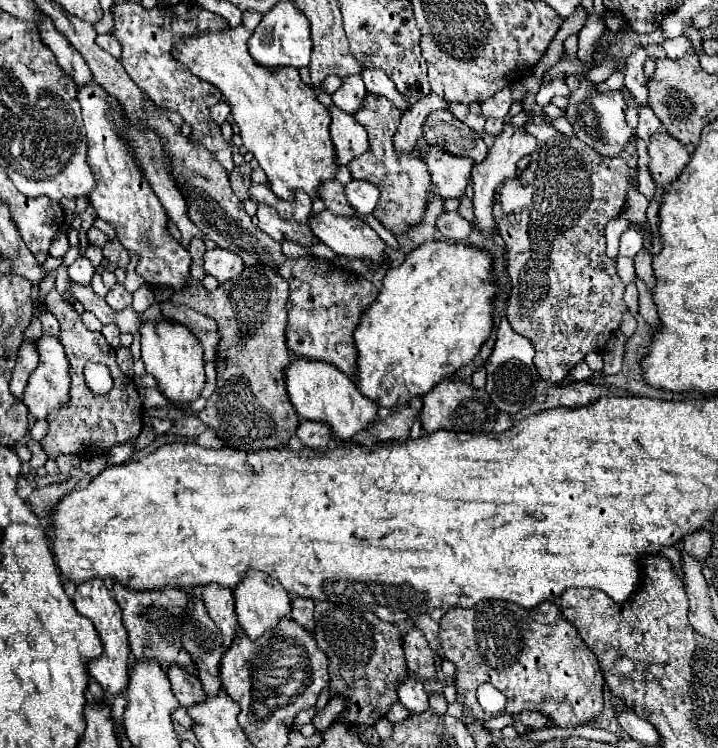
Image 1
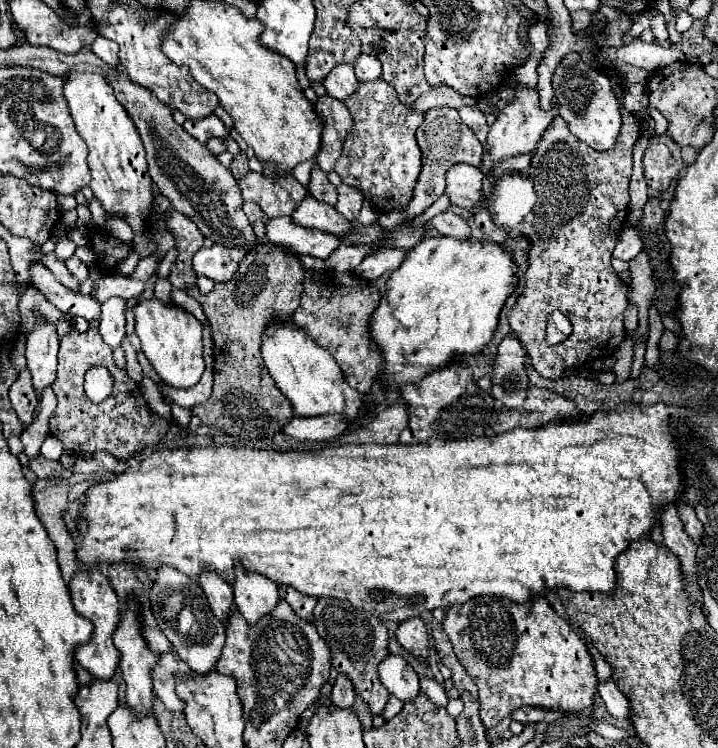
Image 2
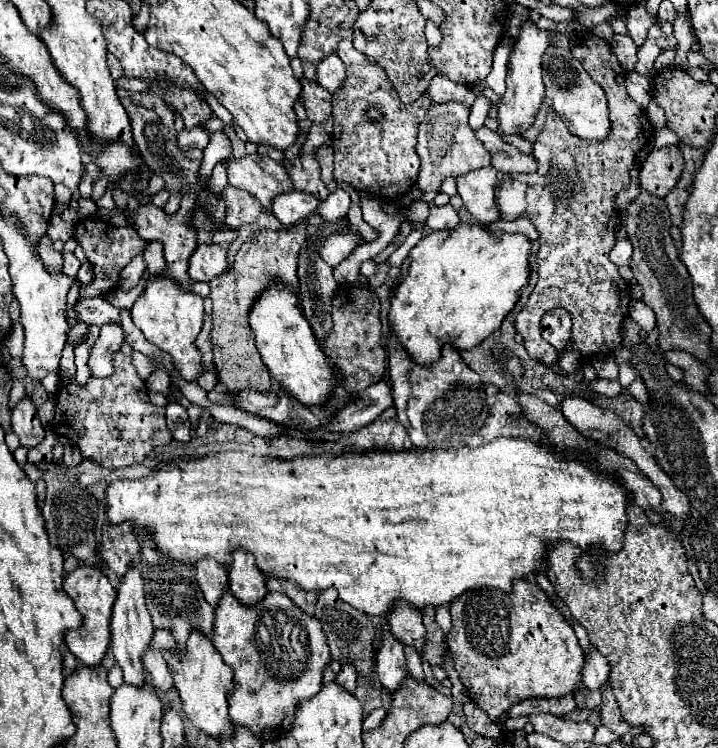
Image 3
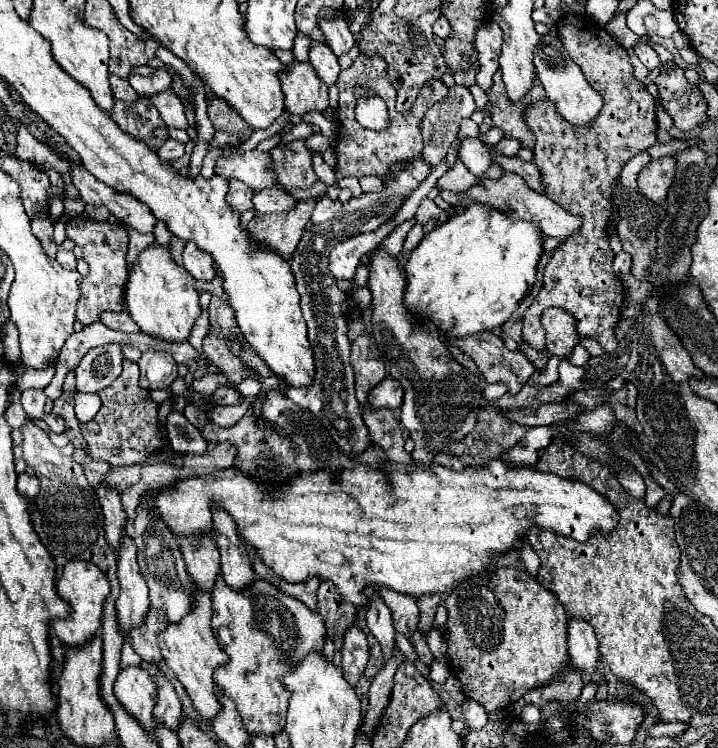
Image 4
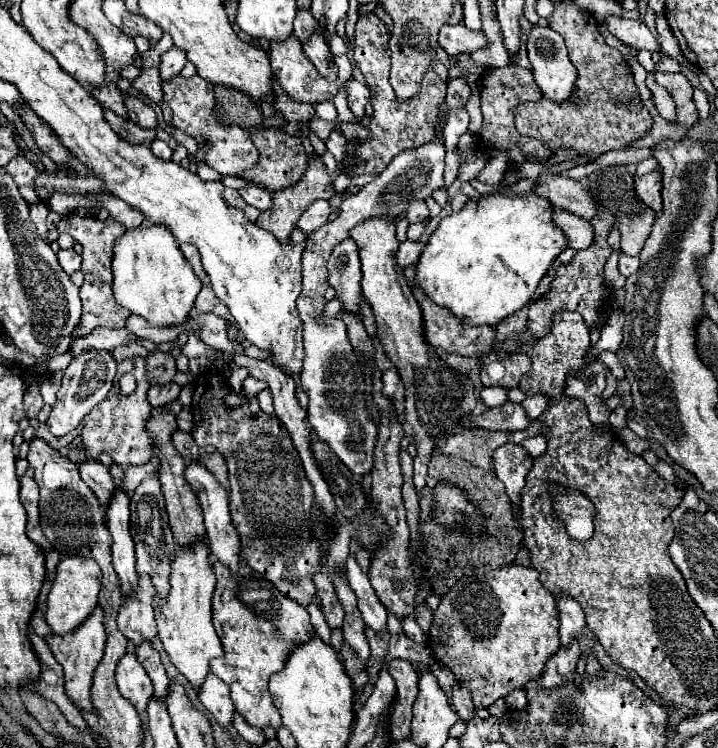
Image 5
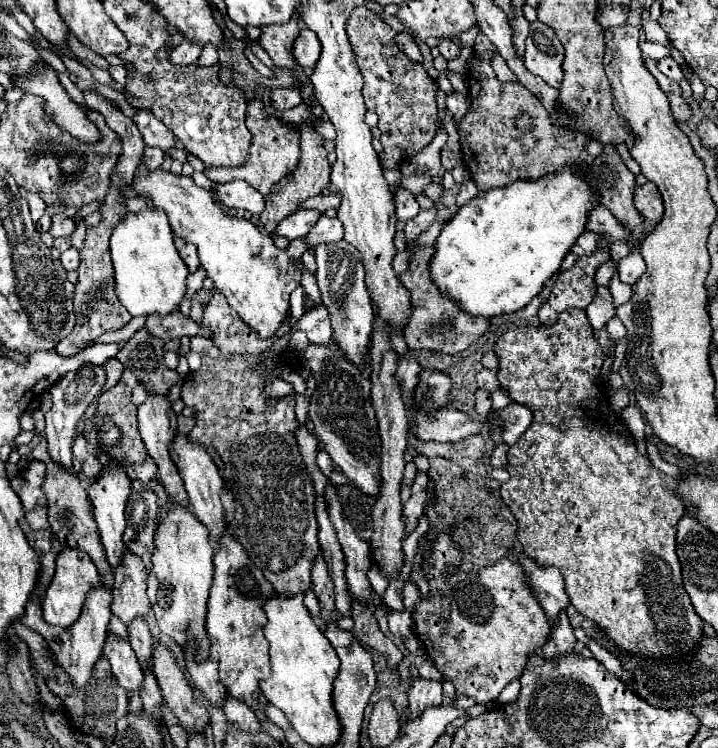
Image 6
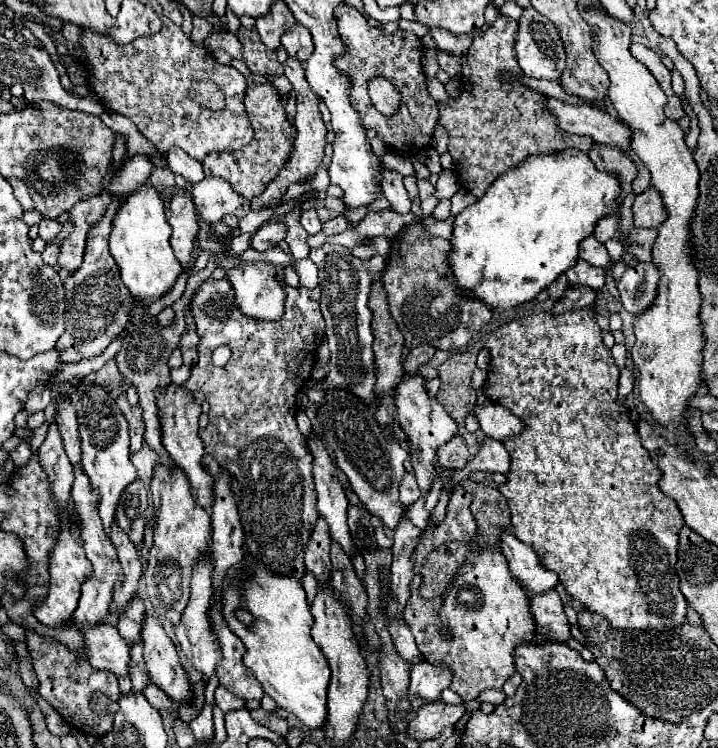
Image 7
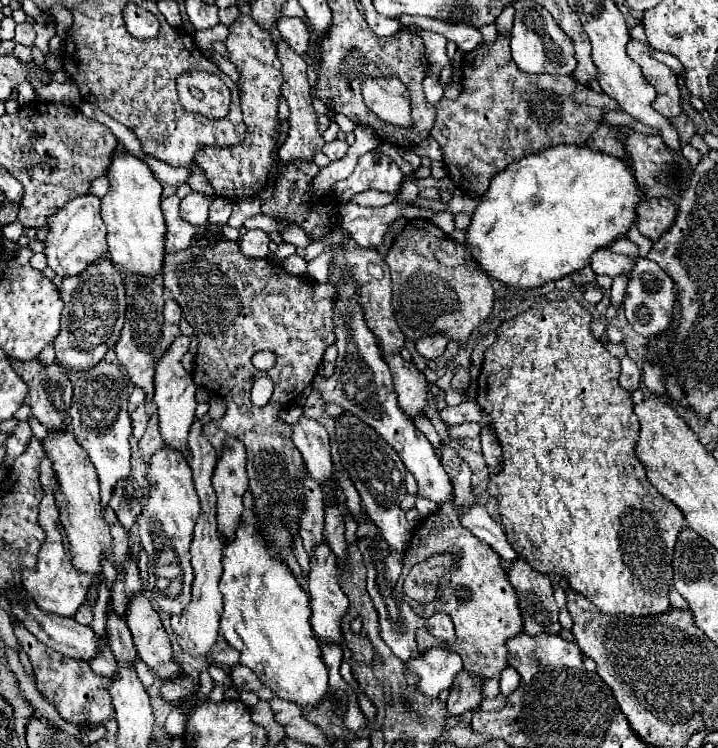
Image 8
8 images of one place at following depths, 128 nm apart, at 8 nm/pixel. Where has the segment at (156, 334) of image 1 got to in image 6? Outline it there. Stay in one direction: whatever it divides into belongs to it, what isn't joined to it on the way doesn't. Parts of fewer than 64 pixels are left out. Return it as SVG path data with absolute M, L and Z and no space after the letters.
M146 206L136 214L128 212L110 236L110 252L114 262L118 300L122 300L124 308L130 312L132 318L142 314L164 316L178 310L178 304L186 292L188 268L178 256L172 228L162 210Z

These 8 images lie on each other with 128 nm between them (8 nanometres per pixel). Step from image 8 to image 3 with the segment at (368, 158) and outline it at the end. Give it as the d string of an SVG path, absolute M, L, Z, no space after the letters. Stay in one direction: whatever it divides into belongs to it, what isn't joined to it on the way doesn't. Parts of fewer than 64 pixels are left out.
M446 204L446 206L430 206L430 214L426 218L426 226L432 230L446 230L446 228L456 228L460 222L456 210Z

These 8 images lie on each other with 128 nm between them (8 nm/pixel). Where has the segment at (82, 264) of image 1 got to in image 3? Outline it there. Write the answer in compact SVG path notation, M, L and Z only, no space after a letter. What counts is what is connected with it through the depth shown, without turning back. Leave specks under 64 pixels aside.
M62 252L62 258L64 258L64 268L62 268L62 272L66 272L68 276L76 276L76 272L78 272L78 268L80 268L78 258L76 258L72 252Z

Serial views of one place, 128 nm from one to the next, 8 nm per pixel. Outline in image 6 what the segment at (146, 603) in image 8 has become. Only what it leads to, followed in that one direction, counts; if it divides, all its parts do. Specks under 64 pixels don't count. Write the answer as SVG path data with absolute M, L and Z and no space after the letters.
M160 640L154 642L152 674L158 680L164 702L178 716L180 724L186 730L194 732L194 730L202 730L208 726L208 722L210 722L208 710L196 702L194 692L192 692L186 676L182 674L182 670L176 664L174 654Z

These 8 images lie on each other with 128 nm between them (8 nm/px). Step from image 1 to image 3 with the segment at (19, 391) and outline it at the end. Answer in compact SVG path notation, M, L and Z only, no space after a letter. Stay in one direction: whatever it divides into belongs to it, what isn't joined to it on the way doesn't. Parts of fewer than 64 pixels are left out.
M24 398L14 410L10 418L14 434L20 438L20 444L24 448L34 448L44 440L44 428L38 420L36 406L30 398Z

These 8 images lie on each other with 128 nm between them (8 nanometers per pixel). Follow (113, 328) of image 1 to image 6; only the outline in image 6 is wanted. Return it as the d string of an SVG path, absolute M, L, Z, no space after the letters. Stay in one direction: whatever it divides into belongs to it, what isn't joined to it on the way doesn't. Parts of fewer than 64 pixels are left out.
M94 366L94 368L78 368L78 372L68 372L66 376L62 376L62 380L58 380L58 384L54 384L54 388L50 388L52 394L52 408L50 412L46 412L46 430L44 430L44 438L48 442L48 456L64 466L66 470L72 468L72 440L74 440L74 432L76 432L76 424L80 420L80 416L84 414L84 410L88 408L88 404L92 402L94 396L100 394L102 386L104 386L106 374L102 366Z

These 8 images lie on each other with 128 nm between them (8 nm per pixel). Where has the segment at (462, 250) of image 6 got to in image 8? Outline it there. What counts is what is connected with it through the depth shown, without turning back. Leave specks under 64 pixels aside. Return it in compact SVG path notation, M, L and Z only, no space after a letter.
M552 146L508 164L494 176L466 230L466 246L488 276L522 290L538 288L582 270L590 264L592 252L624 238L636 222L636 208L642 198L644 190L624 160L590 146Z

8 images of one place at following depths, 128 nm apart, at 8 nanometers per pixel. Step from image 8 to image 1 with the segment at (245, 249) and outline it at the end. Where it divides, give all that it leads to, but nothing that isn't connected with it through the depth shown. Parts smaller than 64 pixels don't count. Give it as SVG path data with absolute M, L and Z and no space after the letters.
M350 180L344 186L344 194L348 198L348 204L356 212L356 216L372 214L374 206L378 204L378 188L374 188L374 184L366 184L366 182L360 182L360 180Z

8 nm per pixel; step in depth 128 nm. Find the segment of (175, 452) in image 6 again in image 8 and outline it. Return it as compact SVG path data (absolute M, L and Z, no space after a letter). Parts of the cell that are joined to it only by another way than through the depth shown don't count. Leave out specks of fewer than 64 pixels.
M178 336L178 340L174 340L174 344L168 348L168 352L158 362L156 376L154 376L154 402L158 406L160 432L170 448L180 450L184 454L188 454L186 436L188 436L188 430L194 422L194 410L196 410L196 400L194 400L196 384L194 384L192 377L185 377L189 372L182 368L182 362L180 362L182 356L188 352L188 346L190 346L190 338Z

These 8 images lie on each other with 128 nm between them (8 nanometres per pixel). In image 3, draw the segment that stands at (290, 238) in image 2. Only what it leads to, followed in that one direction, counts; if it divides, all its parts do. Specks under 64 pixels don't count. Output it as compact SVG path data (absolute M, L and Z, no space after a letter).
M340 234L340 236L330 236L322 242L322 258L326 260L326 264L330 266L338 266L342 260L346 260L346 256L350 256L350 252L354 252L354 248L358 248L364 242L364 238L354 236L354 234Z

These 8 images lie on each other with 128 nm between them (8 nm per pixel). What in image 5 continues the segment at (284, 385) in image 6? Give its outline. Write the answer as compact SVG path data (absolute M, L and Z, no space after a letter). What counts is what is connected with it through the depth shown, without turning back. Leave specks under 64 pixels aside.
M248 376L244 381L243 381L243 390L246 392L246 394L255 396L257 395L260 391L264 390L267 388L267 384L264 381L257 380L252 376Z

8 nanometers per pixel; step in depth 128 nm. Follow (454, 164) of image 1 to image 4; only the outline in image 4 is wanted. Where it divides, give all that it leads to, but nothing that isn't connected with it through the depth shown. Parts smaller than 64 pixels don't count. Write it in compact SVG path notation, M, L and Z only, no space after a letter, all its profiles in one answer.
M508 172L504 178L500 178L500 180L482 180L482 184L472 186L470 190L466 190L466 192L462 192L462 194L446 194L446 192L444 192L444 196L448 197L441 198L450 204L456 204L460 198L468 198L468 200L472 200L472 202L490 204L492 208L500 208L500 210L504 210L504 212L512 212L512 210L514 210L520 218L538 222L544 234L548 234L548 236L552 236L552 238L558 238L558 240L564 240L564 242L566 242L570 236L574 236L574 234L578 232L578 228L582 226L582 220L580 220L578 216L570 214L570 212L564 210L560 204L556 204L554 200L550 200L548 196L536 194L534 190L526 188L526 182L524 182L518 174L510 174L510 172Z

